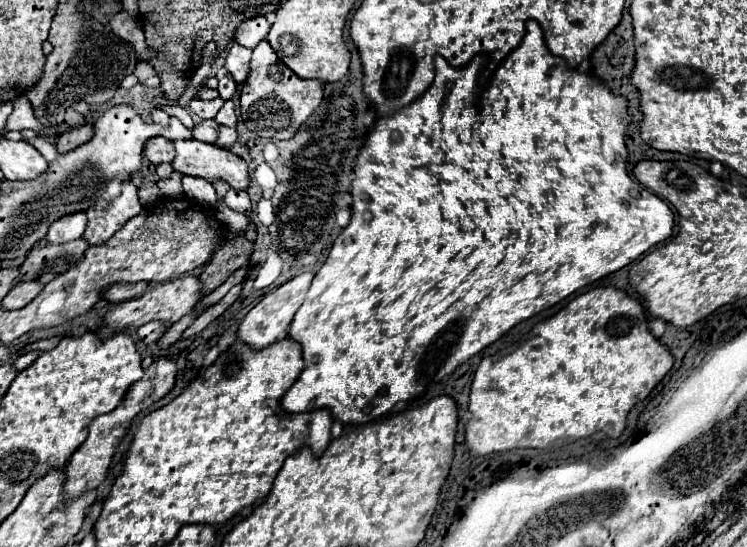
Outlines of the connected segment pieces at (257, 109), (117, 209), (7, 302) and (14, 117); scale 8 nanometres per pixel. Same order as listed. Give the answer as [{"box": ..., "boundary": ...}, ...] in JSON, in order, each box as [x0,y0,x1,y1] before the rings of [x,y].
[{"box":[241,41,323,139],"boundary":[[[261,41],[253,49],[251,73],[241,91],[241,119],[249,131],[267,139],[291,139],[295,131],[309,119],[309,115],[323,101],[321,81],[299,79],[271,49],[269,41]]]},{"box":[83,181,143,245],"boundary":[[[133,181],[123,183],[123,193],[113,201],[99,201],[87,209],[87,231],[83,235],[90,245],[107,242],[123,225],[143,211],[139,203],[137,185]]]},{"box":[1,281,43,311],"boundary":[[[27,281],[27,283],[19,283],[15,285],[3,299],[1,307],[7,309],[7,311],[13,311],[13,309],[21,309],[25,307],[27,303],[31,303],[39,293],[41,293],[43,285],[41,281]]]},{"box":[5,95,41,131],"boundary":[[[19,95],[19,99],[15,99],[13,105],[15,105],[15,109],[13,109],[13,113],[11,113],[11,117],[7,119],[7,125],[5,125],[7,131],[23,131],[23,129],[35,131],[35,129],[41,129],[35,115],[33,115],[31,103],[25,95]]]}]

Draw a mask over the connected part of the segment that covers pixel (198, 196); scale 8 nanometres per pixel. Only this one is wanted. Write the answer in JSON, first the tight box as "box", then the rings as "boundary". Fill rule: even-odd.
{"box":[183,177,217,205],"boundary":[[[183,177],[183,189],[185,189],[185,195],[189,199],[193,199],[195,203],[199,203],[199,205],[213,205],[217,201],[215,189],[213,189],[213,185],[209,181]]]}

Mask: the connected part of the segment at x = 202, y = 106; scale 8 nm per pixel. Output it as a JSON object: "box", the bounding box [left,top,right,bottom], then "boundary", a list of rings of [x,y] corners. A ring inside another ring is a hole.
{"box":[191,99,223,119],"boundary":[[[193,99],[191,101],[191,111],[201,117],[201,119],[215,119],[217,111],[223,107],[223,99],[213,99],[213,101],[201,101],[201,99]]]}

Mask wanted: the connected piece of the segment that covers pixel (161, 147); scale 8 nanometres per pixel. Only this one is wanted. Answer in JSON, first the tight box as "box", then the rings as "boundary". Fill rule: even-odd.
{"box":[145,137,175,165],"boundary":[[[153,137],[147,141],[145,145],[145,157],[153,163],[153,165],[159,165],[159,163],[171,163],[175,159],[175,147],[173,147],[173,141],[165,139],[165,137]]]}

